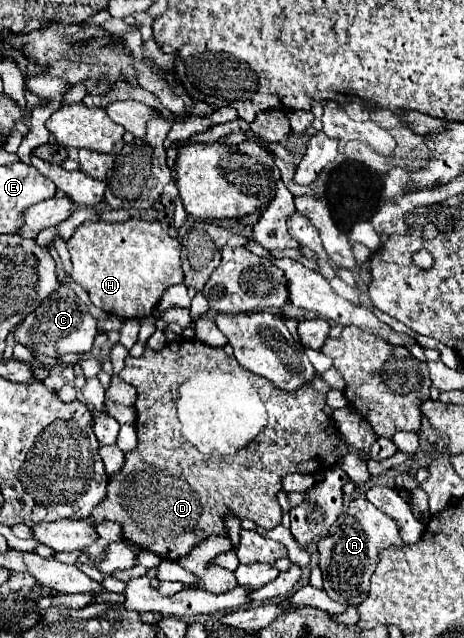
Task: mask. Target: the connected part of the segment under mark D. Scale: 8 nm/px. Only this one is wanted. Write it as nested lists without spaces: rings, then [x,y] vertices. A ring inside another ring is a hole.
[[[183,339],[165,345],[159,351],[147,349],[143,357],[127,357],[125,369],[119,373],[119,377],[133,385],[137,389],[137,435],[139,445],[125,453],[125,465],[123,471],[117,473],[117,477],[109,479],[107,497],[93,509],[93,521],[95,525],[103,519],[117,521],[123,527],[123,537],[131,543],[153,551],[155,555],[163,559],[177,561],[179,557],[187,555],[189,549],[195,545],[195,541],[201,541],[209,535],[223,535],[223,515],[225,511],[233,511],[239,519],[251,519],[263,529],[273,529],[281,523],[283,511],[279,511],[279,503],[275,499],[277,491],[281,489],[281,477],[297,471],[297,473],[313,473],[327,469],[335,465],[345,453],[351,453],[351,449],[345,445],[345,441],[339,437],[337,429],[333,427],[331,415],[327,415],[325,409],[325,395],[317,393],[311,385],[305,385],[305,389],[297,389],[293,393],[281,391],[281,389],[267,389],[267,405],[273,409],[267,427],[243,449],[239,449],[235,455],[229,457],[205,457],[199,453],[187,439],[181,437],[181,421],[177,417],[177,401],[179,401],[179,387],[183,381],[193,377],[199,371],[241,371],[243,367],[237,363],[235,357],[225,355],[223,349],[209,347],[197,339]]]

